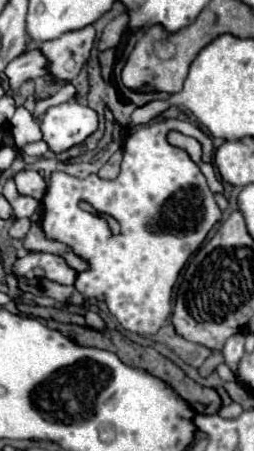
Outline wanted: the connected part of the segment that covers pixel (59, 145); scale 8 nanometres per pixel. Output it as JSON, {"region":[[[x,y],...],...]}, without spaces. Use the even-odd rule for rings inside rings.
{"region":[[[65,101],[57,107],[49,107],[43,121],[43,141],[51,151],[61,153],[69,147],[83,143],[87,139],[87,131],[97,129],[97,115],[93,109],[83,107],[77,101]]]}

